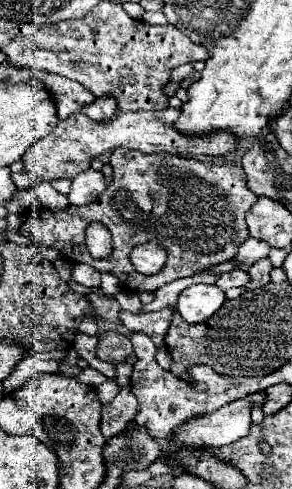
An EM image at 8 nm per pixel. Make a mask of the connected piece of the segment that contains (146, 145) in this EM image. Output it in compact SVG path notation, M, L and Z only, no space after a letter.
M168 107L164 111L138 111L138 113L122 113L118 111L114 119L106 123L96 123L88 119L84 113L70 115L64 121L58 121L54 131L34 143L24 159L24 169L36 181L54 181L54 179L74 179L78 173L90 169L94 157L100 157L106 151L114 151L118 147L138 149L142 153L182 153L182 155L206 155L206 157L226 157L236 151L238 141L230 131L214 131L214 135L182 135L174 131L174 121L178 111Z

